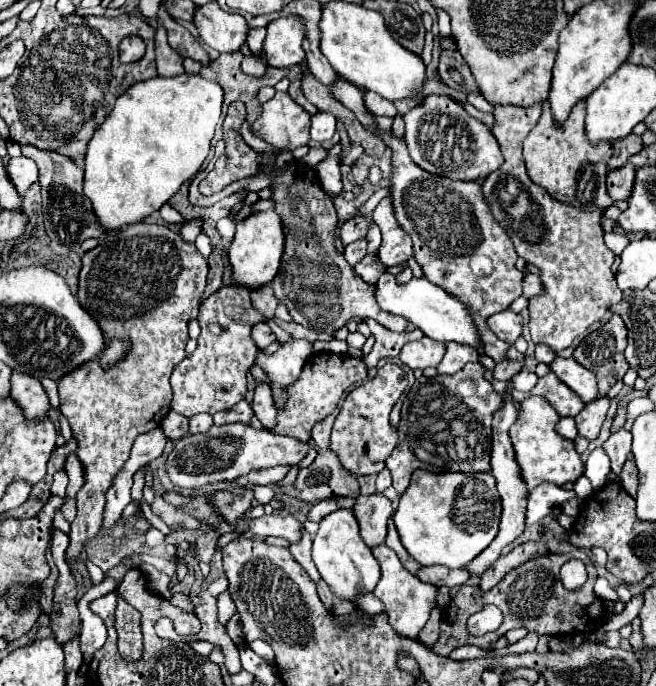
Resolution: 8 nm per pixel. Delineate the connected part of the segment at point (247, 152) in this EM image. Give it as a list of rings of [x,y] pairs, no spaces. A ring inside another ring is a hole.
[[[235,101],[229,105],[227,117],[223,121],[223,139],[227,143],[225,153],[215,161],[215,167],[207,173],[207,177],[199,183],[199,191],[203,195],[213,195],[219,187],[227,187],[229,183],[255,175],[263,159],[255,153],[245,139],[241,137],[241,125],[245,121],[245,105]]]

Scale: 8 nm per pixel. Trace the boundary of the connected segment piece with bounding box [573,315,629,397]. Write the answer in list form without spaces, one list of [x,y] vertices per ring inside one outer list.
[[[613,315],[609,323],[589,333],[577,345],[573,357],[597,377],[599,397],[603,397],[623,375],[629,365],[623,357],[627,347],[627,329],[619,315]]]

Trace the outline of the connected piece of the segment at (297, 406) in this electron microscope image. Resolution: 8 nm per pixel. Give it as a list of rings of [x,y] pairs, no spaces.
[[[335,353],[311,355],[311,359],[305,363],[305,367],[297,379],[297,385],[289,393],[289,403],[285,405],[283,411],[279,411],[279,427],[275,427],[273,433],[289,435],[301,443],[307,443],[311,439],[313,425],[317,421],[321,421],[323,417],[331,415],[333,409],[339,405],[343,393],[351,385],[365,381],[365,377],[367,377],[367,367],[365,367],[363,359],[349,357],[347,353],[343,353],[343,355],[335,355]]]

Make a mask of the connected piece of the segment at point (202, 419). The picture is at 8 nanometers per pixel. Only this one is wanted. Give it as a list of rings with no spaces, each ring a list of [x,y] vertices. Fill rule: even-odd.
[[[195,415],[189,419],[189,433],[203,433],[203,431],[209,431],[209,427],[213,425],[213,419],[209,415]]]

